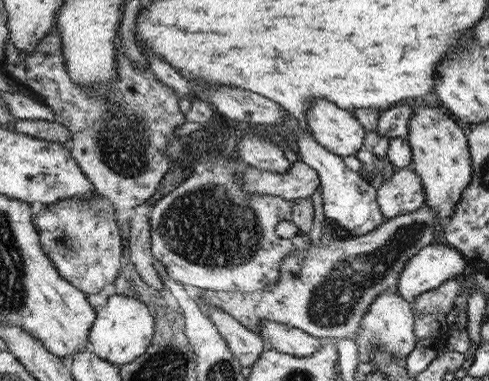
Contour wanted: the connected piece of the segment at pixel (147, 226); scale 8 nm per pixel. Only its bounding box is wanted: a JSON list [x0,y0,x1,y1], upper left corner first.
[129,202,163,291]

